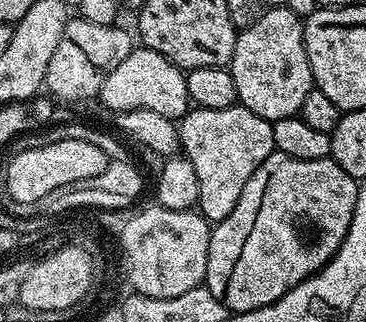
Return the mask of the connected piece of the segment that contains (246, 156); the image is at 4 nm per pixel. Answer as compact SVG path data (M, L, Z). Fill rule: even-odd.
M242 104L221 109L189 108L179 118L180 147L183 156L194 163L198 175L198 212L215 223L226 219L242 195L242 187L262 167L262 163L276 148L272 122L254 115Z

